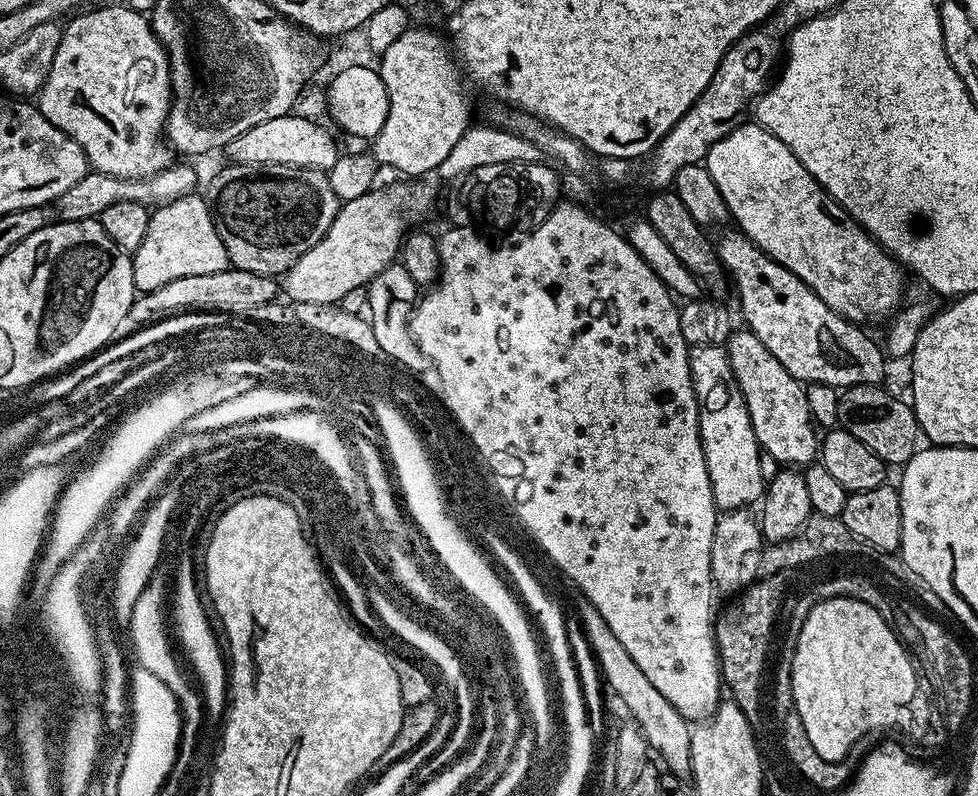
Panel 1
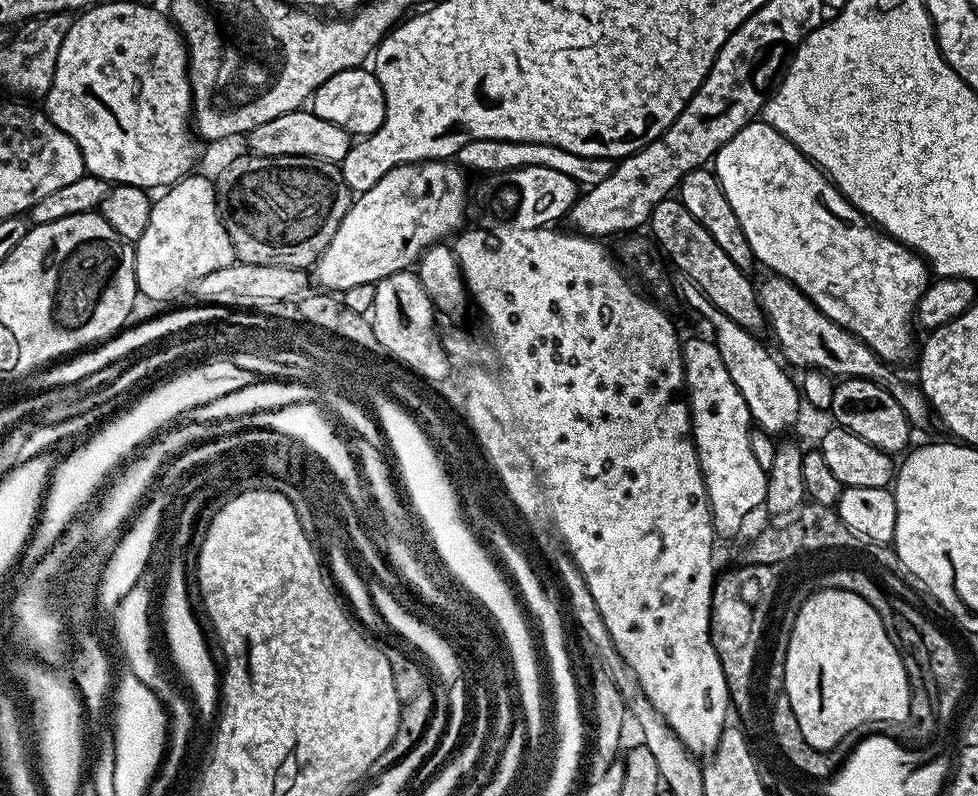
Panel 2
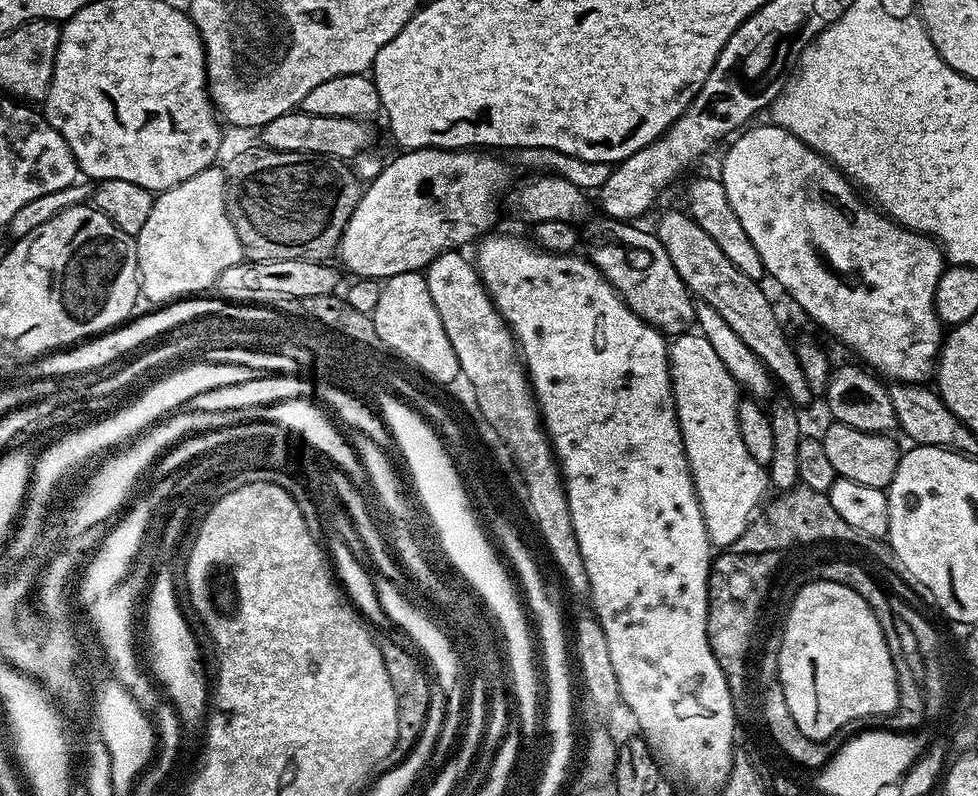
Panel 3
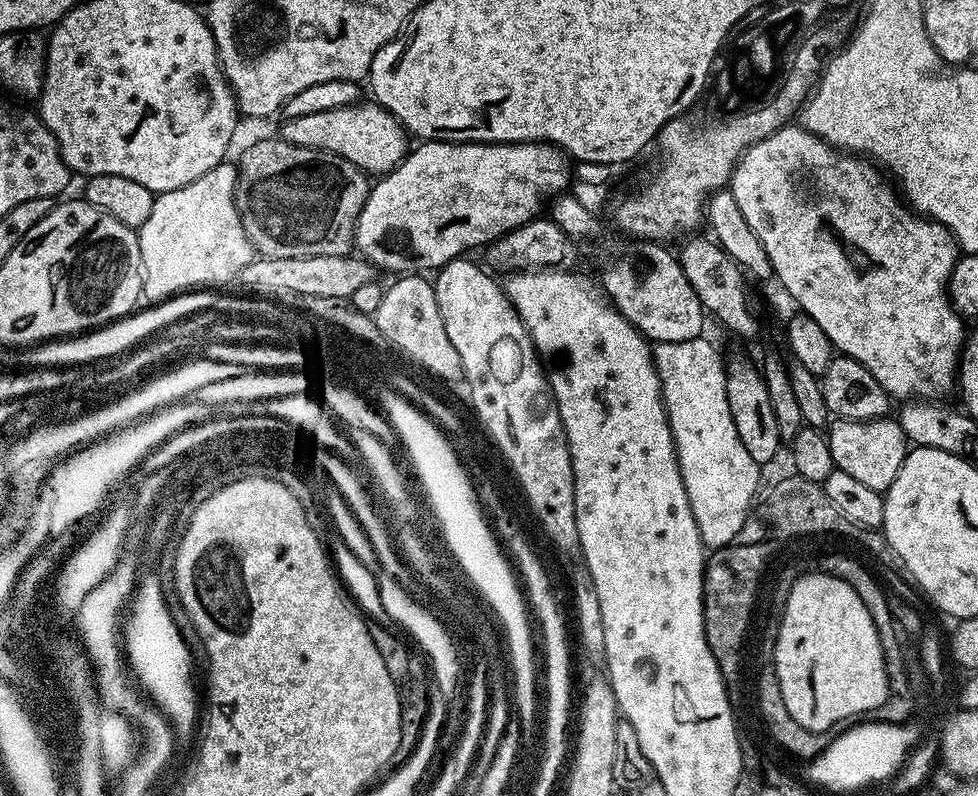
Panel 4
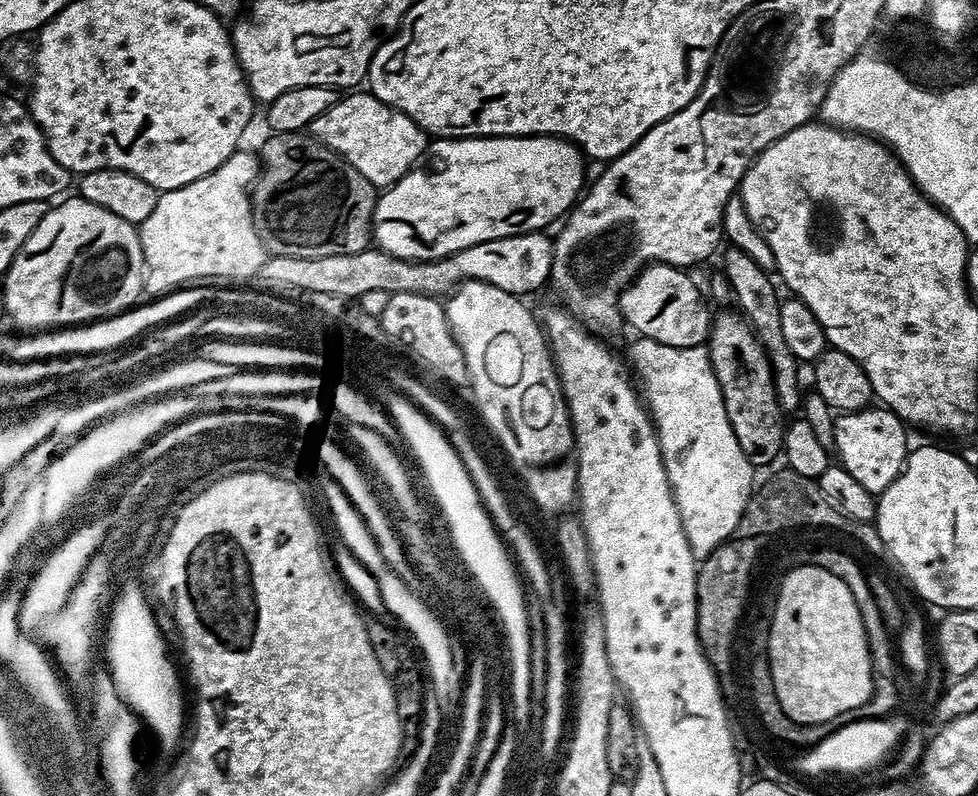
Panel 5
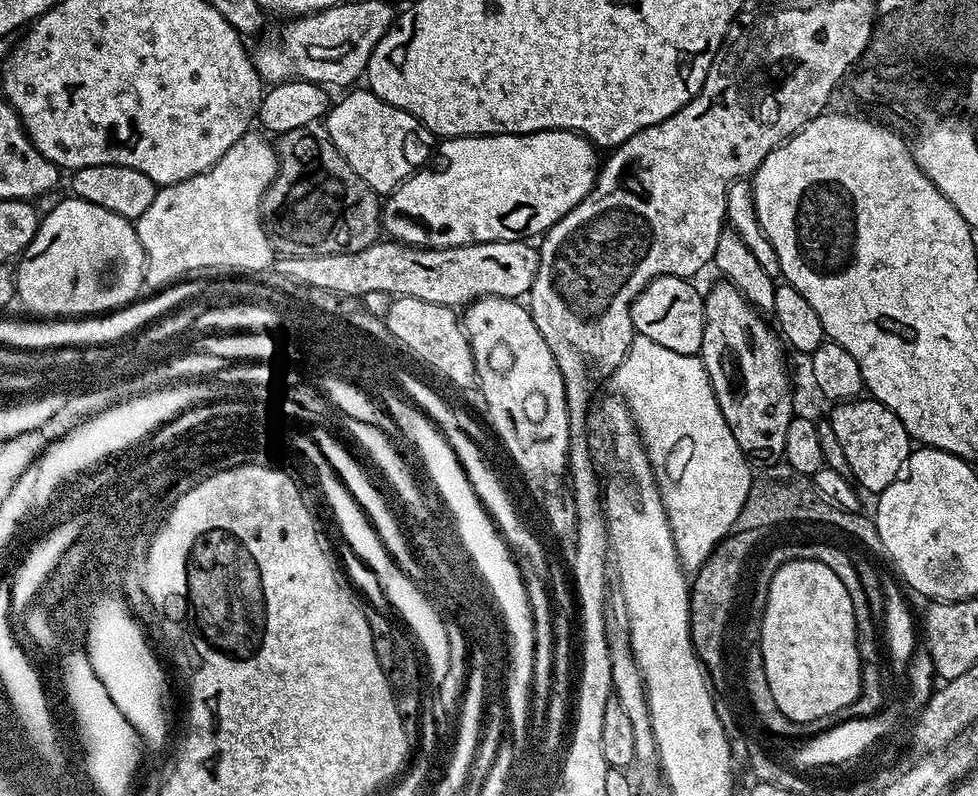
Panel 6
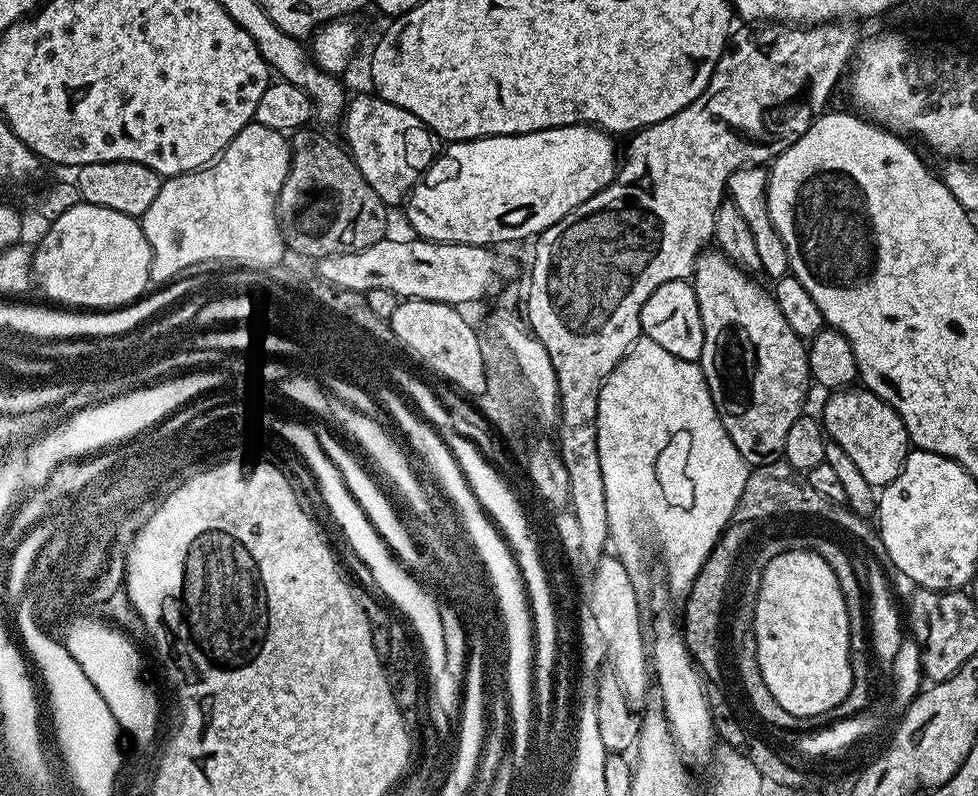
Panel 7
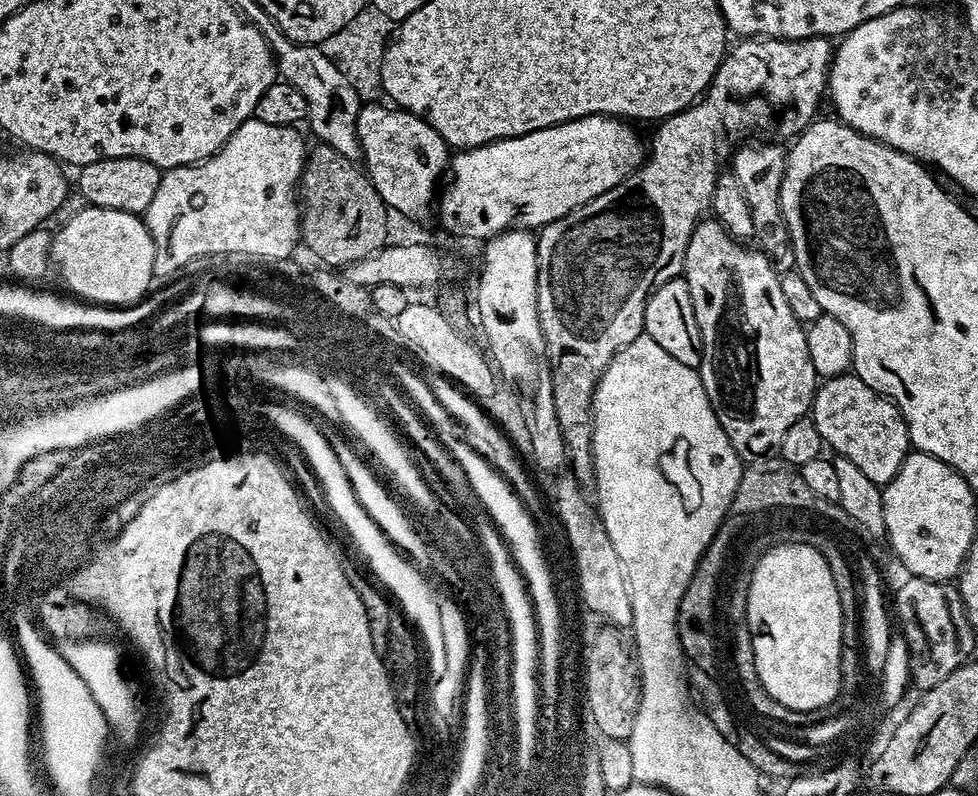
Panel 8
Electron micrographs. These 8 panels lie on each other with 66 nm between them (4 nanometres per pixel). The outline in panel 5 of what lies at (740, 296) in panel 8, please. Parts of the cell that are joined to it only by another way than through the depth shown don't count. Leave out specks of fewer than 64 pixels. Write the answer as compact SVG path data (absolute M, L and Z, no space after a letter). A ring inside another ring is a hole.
M724 312L711 321L706 347L738 446L742 446L749 462L767 460L772 464L782 452L786 416L776 401L772 367L760 339L743 315L732 312Z

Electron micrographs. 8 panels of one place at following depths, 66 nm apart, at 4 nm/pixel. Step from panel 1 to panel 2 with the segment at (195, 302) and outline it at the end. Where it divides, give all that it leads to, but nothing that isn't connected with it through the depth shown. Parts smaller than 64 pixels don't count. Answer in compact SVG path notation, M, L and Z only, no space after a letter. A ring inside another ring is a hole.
M235 263L222 266L222 270L213 270L198 278L190 286L190 292L197 296L200 304L217 304L233 310L268 310L271 304L279 300L292 300L305 295L310 276L303 268L290 266L254 266Z

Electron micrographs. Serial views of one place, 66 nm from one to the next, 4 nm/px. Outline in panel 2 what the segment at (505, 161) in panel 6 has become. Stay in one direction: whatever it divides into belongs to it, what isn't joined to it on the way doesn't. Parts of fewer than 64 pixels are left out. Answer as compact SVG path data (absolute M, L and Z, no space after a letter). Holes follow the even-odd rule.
M423 160L421 164L403 164L390 170L370 190L353 199L346 218L342 218L338 230L334 230L334 238L330 238L330 246L315 262L315 283L317 280L321 289L333 294L343 294L350 286L376 285L382 278L390 278L390 274L409 271L430 245L441 243L448 238L444 236L451 237L465 227L464 207L468 200L470 204L470 188L468 192L464 175L465 169L460 164L446 160Z

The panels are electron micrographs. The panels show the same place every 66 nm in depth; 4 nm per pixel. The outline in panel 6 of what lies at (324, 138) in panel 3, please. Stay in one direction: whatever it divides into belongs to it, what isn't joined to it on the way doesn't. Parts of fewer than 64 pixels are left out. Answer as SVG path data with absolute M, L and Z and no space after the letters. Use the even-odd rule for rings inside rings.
M370 90L363 91L352 92L337 104L335 101L322 121L323 131L342 158L354 166L354 174L358 174L362 182L370 185L377 194L390 194L417 168L428 163L434 137L421 120L406 110L390 106Z

